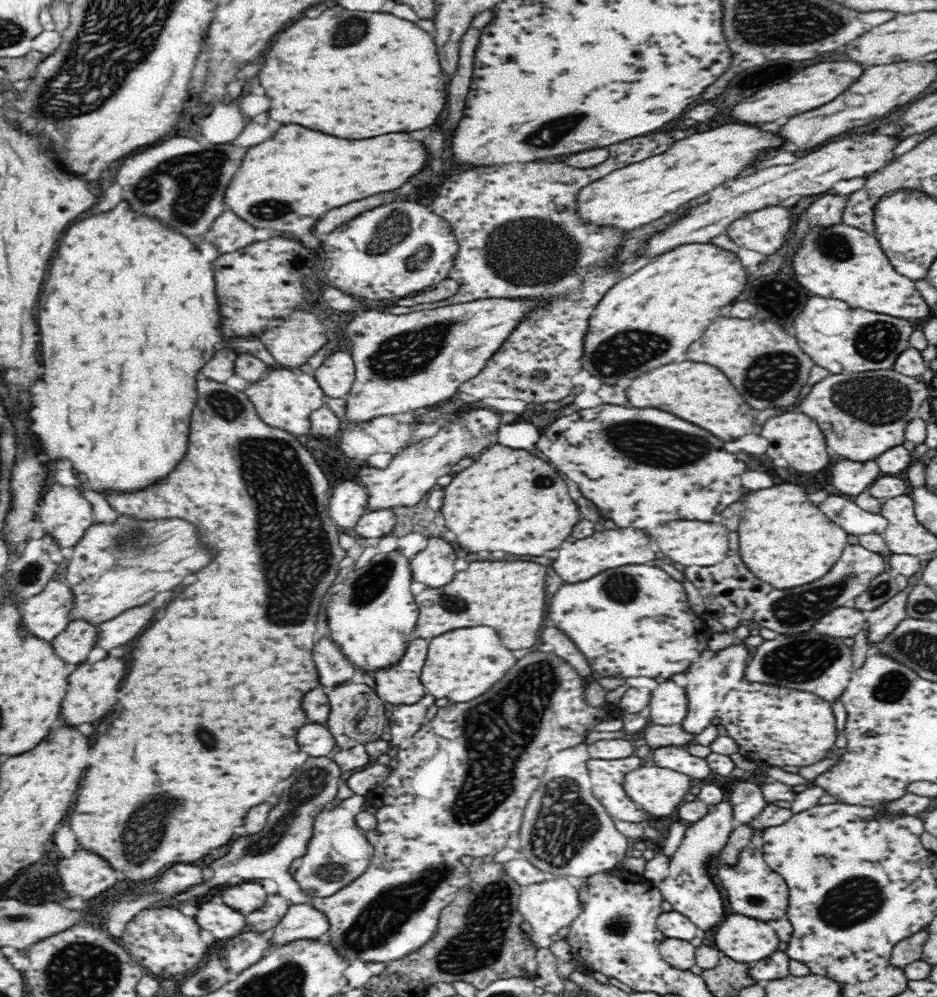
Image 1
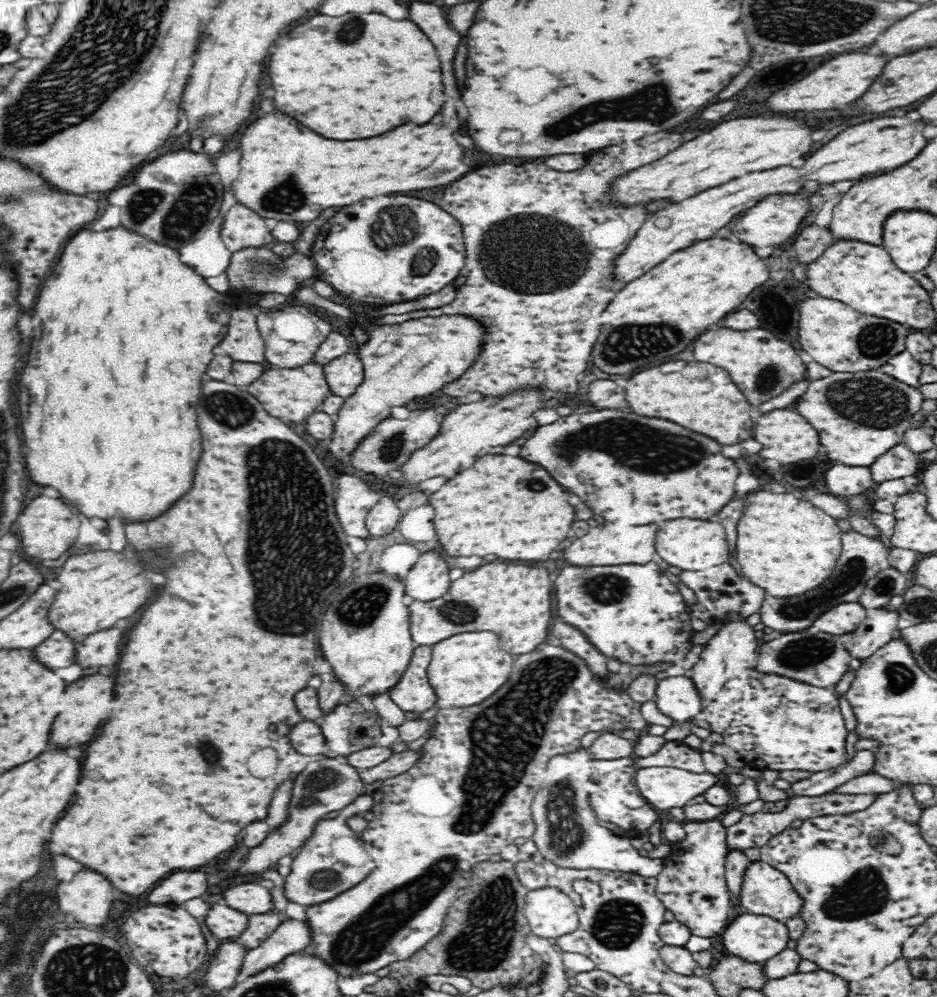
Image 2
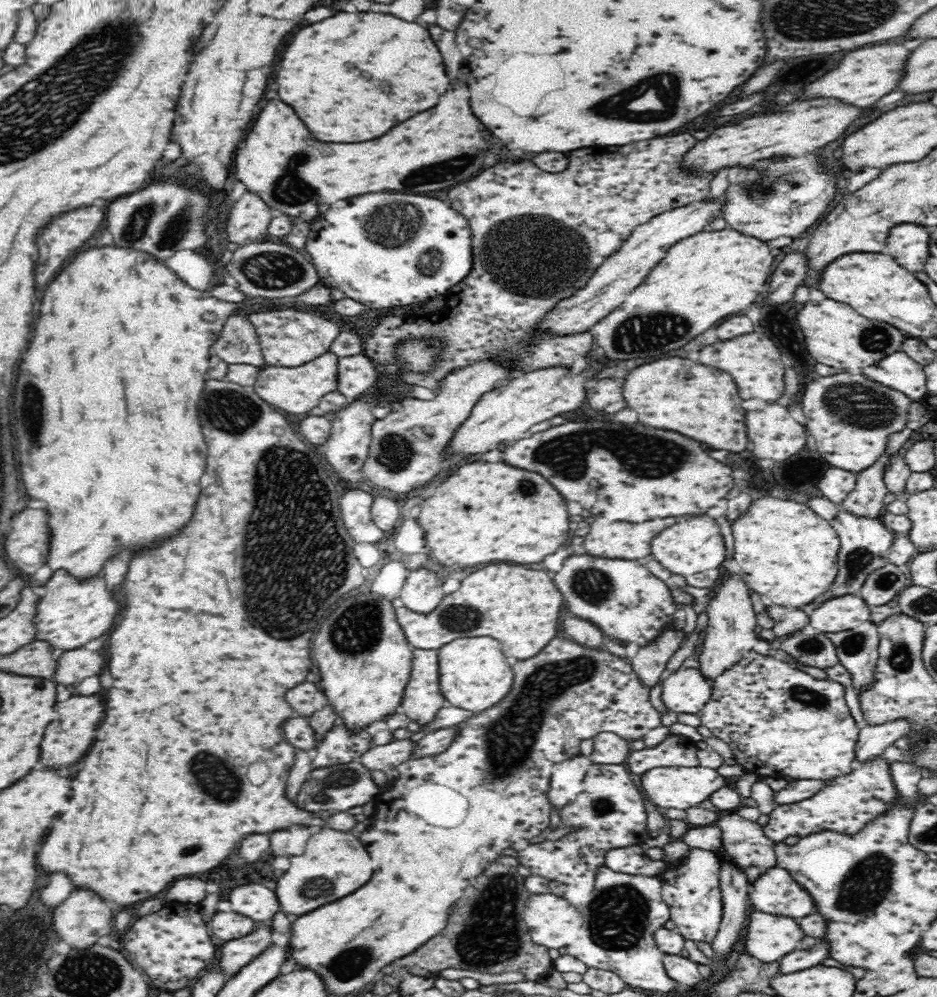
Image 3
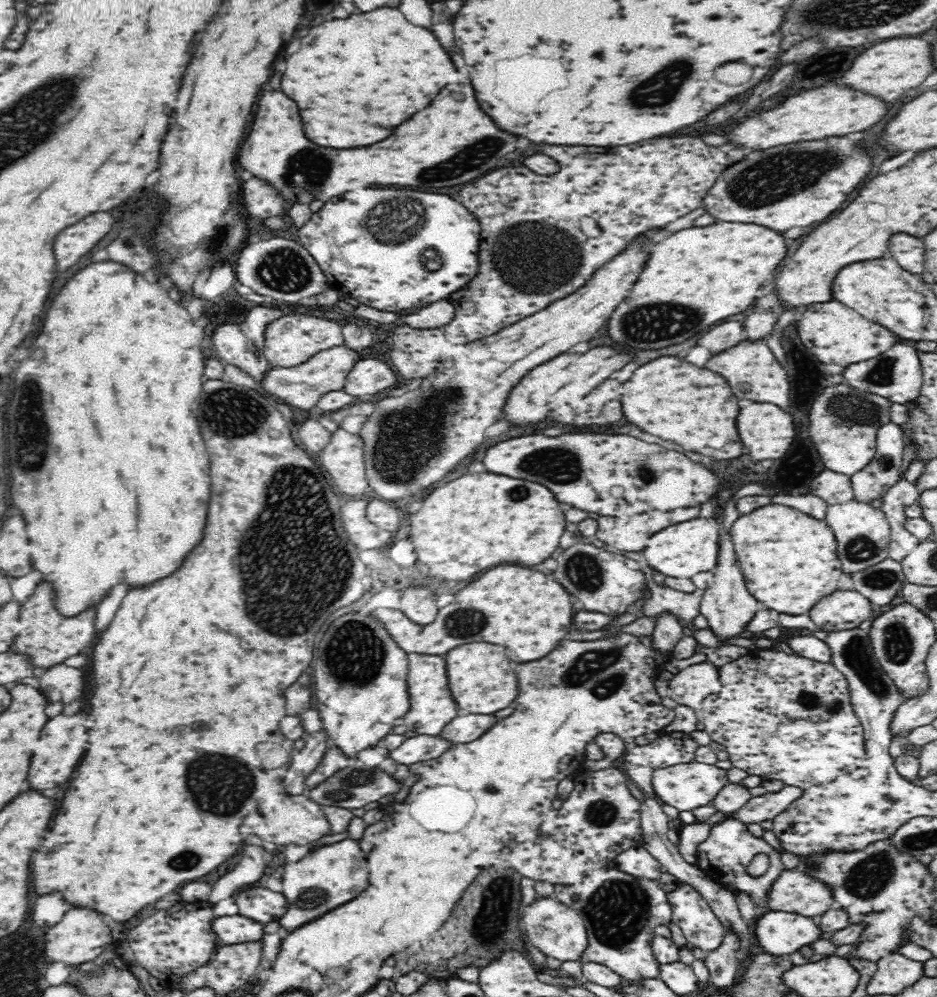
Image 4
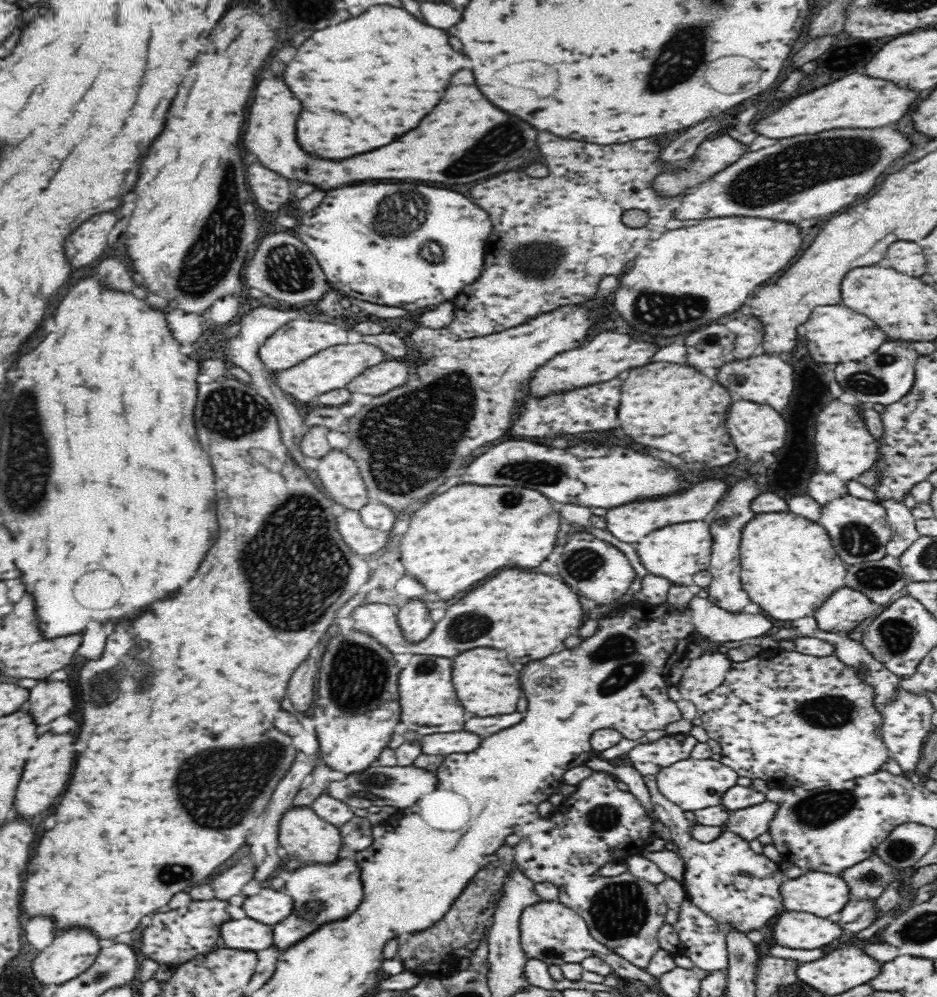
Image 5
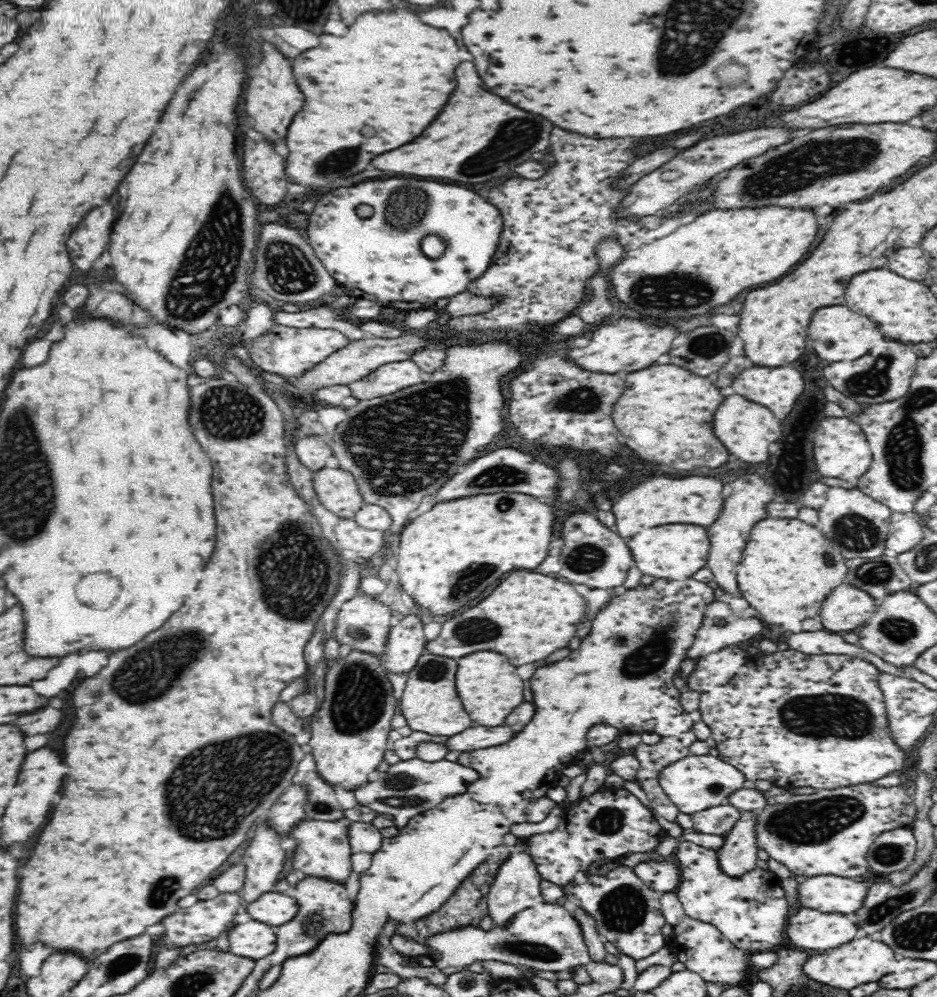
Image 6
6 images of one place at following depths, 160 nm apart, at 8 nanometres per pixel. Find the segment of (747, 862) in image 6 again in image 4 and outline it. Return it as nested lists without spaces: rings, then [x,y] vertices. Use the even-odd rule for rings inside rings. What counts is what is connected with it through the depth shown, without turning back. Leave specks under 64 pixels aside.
[[[786,785],[781,792],[767,792],[763,796],[752,797],[733,816],[746,824],[774,819],[778,814],[787,810],[792,802],[796,802],[802,794],[804,794],[804,790]]]

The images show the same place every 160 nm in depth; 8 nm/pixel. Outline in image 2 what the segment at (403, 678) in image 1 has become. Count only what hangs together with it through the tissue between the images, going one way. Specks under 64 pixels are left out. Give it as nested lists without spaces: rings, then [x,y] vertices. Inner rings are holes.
[[[416,644],[408,668],[404,670],[402,678],[392,688],[388,688],[387,692],[390,698],[403,711],[424,712],[437,702],[436,693],[426,676],[426,668],[432,660],[432,655],[432,645]]]

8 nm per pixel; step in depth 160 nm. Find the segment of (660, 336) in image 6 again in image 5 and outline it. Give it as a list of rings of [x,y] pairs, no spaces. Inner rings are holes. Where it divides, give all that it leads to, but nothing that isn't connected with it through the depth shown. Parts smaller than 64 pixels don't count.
[[[614,331],[602,332],[589,341],[588,346],[576,347],[557,354],[554,359],[539,367],[529,378],[528,397],[543,399],[552,393],[563,393],[612,380],[624,370],[648,364],[650,356],[654,354],[656,346],[650,342],[636,342],[628,334],[618,334]]]

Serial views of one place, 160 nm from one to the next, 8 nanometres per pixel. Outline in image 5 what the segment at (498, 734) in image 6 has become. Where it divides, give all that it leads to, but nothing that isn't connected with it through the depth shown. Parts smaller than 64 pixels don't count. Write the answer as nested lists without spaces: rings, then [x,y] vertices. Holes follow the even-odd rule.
[[[468,731],[421,735],[418,739],[420,753],[432,759],[456,752],[472,752],[480,746],[480,742],[481,736]]]

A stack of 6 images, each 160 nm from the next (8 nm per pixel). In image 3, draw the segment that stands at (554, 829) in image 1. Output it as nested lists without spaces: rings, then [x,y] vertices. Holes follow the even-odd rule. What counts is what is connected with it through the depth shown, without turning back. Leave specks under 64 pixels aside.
[[[578,754],[554,766],[547,793],[551,809],[556,808],[561,815],[562,810],[584,792],[586,772],[592,763],[587,756]],[[639,845],[612,848],[605,853],[604,866],[622,874],[658,877],[665,874],[666,862],[646,856]]]

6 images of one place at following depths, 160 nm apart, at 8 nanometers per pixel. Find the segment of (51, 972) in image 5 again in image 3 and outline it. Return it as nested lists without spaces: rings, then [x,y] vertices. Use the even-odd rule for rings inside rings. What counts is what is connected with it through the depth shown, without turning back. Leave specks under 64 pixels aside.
[[[84,888],[72,890],[72,894],[60,902],[58,908],[54,908],[54,928],[58,932],[58,937],[64,942],[68,942],[71,948],[88,948],[98,942],[100,936],[115,935],[114,924],[112,924],[112,908],[100,900],[96,894]]]

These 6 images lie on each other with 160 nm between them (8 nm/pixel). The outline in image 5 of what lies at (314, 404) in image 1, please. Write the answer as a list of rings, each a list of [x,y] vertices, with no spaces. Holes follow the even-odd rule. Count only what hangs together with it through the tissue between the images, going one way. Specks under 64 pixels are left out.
[[[365,342],[339,344],[313,354],[310,359],[296,364],[293,368],[274,372],[274,379],[290,398],[296,398],[300,402],[312,402],[322,393],[346,388],[350,380],[362,374],[366,368],[381,364],[388,358],[387,353],[373,344]]]

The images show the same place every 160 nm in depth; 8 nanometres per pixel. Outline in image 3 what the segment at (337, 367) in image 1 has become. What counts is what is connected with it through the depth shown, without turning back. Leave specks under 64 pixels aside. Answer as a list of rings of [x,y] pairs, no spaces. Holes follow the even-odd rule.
[[[365,354],[339,359],[336,370],[337,391],[354,400],[378,384],[379,367]]]

